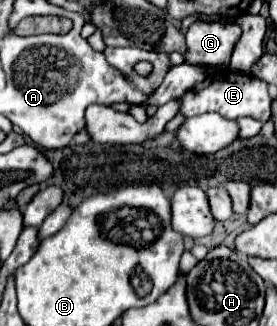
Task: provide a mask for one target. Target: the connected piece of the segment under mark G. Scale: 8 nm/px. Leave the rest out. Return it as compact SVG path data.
M196 22L186 32L188 52L184 58L188 64L230 64L232 50L241 34L242 29L235 22Z

